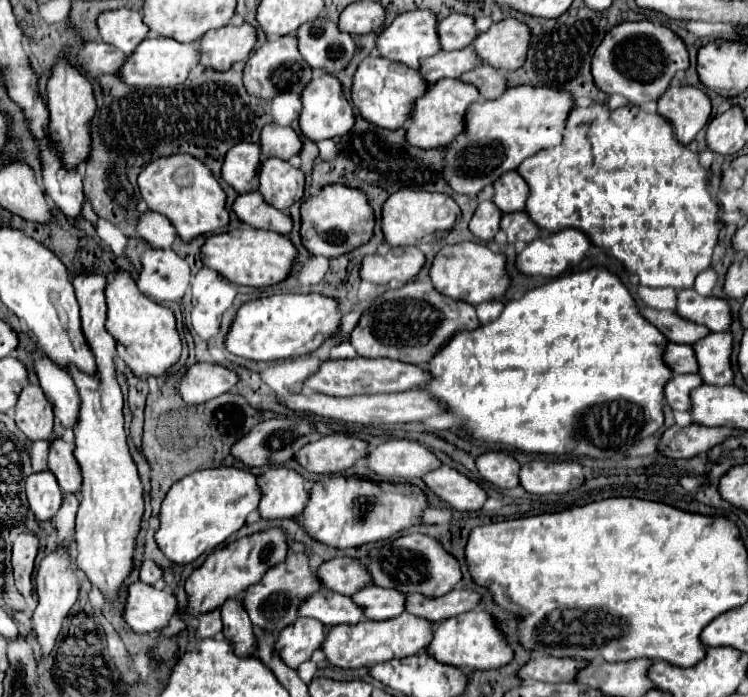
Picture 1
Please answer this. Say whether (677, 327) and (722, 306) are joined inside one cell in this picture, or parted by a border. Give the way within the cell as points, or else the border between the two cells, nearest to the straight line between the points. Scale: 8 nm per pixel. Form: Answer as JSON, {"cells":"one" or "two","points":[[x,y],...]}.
{"cells":"two","points":[[675,311],[676,314],[684,318],[684,320],[692,321],[694,324],[701,324],[702,326],[707,326],[708,330],[710,330],[711,333]]}

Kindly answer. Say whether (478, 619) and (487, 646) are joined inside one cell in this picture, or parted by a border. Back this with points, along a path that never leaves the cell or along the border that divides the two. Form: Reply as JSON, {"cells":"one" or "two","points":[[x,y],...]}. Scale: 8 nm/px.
{"cells":"one","points":[[485,637]]}

